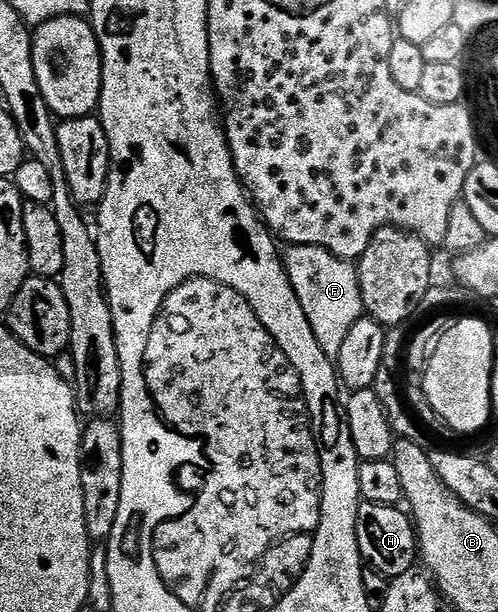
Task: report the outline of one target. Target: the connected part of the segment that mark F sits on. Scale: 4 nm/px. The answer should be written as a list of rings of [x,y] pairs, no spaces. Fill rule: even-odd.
[[[293,244],[287,251],[282,259],[294,286],[294,294],[298,294],[298,302],[310,322],[310,330],[314,330],[314,338],[318,338],[318,346],[322,346],[324,353],[334,358],[342,350],[342,342],[346,342],[350,326],[365,315],[359,271],[349,261],[318,246]]]

